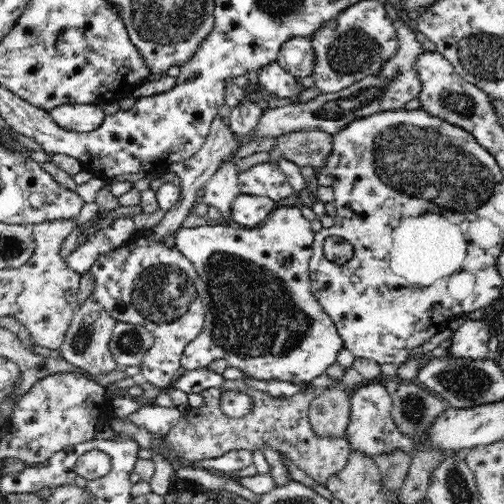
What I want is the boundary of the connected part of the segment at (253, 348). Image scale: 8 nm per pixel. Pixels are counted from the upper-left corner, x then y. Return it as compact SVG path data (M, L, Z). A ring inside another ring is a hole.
M294 206L274 209L263 223L251 229L221 222L194 228L182 227L176 234L175 246L192 262L202 282L208 284L208 290L200 290L206 314L204 326L184 349L182 368L196 370L218 358L225 358L228 366L248 373L250 378L274 379L295 385L309 384L324 374L345 346L336 325L311 289L309 262L314 238L311 222Z

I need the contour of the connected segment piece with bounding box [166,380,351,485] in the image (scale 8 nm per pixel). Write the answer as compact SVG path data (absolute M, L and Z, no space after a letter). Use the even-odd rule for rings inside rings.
M225 380L222 387L207 388L201 392L203 406L182 410L178 422L167 432L166 439L176 455L189 461L218 458L234 450L263 452L266 446L271 446L296 468L302 469L306 476L313 478L319 485L326 485L330 476L346 466L351 450L348 441L343 438L315 433L309 421L309 406L318 393L316 389L310 389L292 396L274 397L250 388L242 380ZM223 390L251 395L250 414L242 418L228 418L221 411Z

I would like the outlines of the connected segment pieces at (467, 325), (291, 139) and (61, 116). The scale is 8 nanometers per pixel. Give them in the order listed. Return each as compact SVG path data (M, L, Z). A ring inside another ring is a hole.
M467 319L451 337L451 345L445 353L450 357L466 358L468 360L486 359L488 340L495 334L492 323L484 319Z
M320 130L290 132L277 138L275 148L298 167L309 166L319 171L332 153L332 136Z
M65 104L49 112L58 126L76 133L88 133L100 128L105 114L100 105Z

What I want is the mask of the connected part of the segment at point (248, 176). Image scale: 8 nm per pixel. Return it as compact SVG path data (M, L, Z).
M275 160L240 173L239 188L242 194L266 196L274 201L288 198L294 192Z

